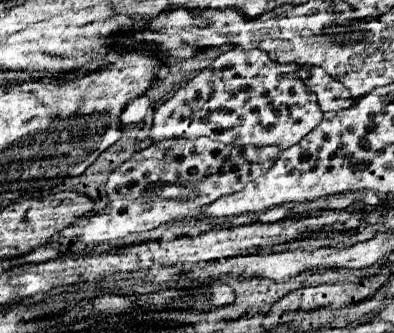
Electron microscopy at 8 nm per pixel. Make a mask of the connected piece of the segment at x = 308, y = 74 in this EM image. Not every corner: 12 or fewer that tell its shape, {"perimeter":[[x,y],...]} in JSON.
{"perimeter":[[302,67],[298,77],[318,95],[322,111],[354,105],[348,89],[320,67]]}

